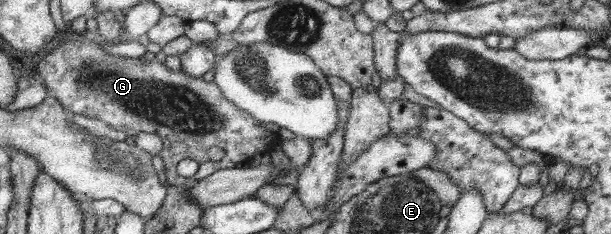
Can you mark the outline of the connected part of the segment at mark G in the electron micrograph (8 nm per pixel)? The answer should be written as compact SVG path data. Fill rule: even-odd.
M84 35L62 40L37 64L37 71L36 77L43 78L50 95L74 114L102 119L119 131L131 128L159 135L164 145L160 156L165 163L166 179L175 187L203 179L221 168L257 160L259 149L266 153L277 139L273 131L259 125L248 111L229 100L215 82L187 75L182 69L171 71L155 58L144 61L111 56ZM174 141L182 141L187 146L184 156L200 164L194 176L184 178L177 174L181 157L170 150ZM211 147L225 151L220 164L210 164L207 153Z

